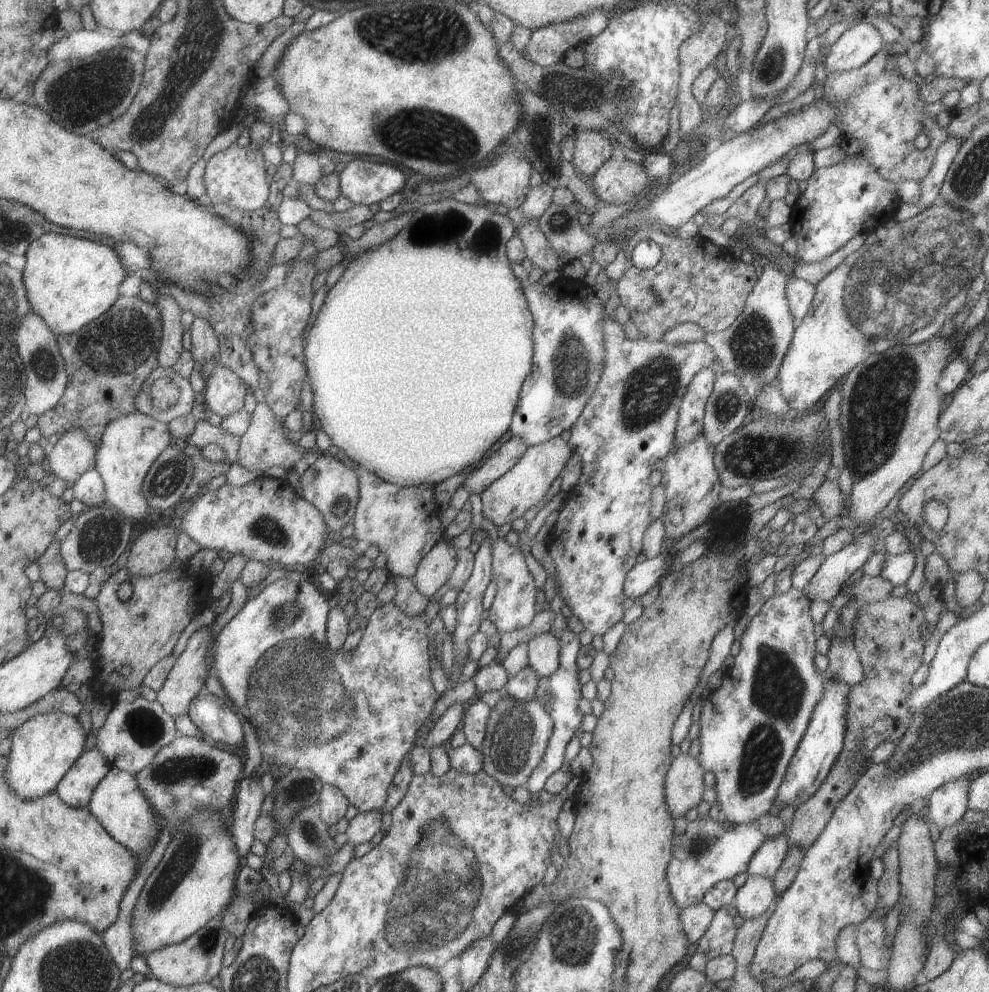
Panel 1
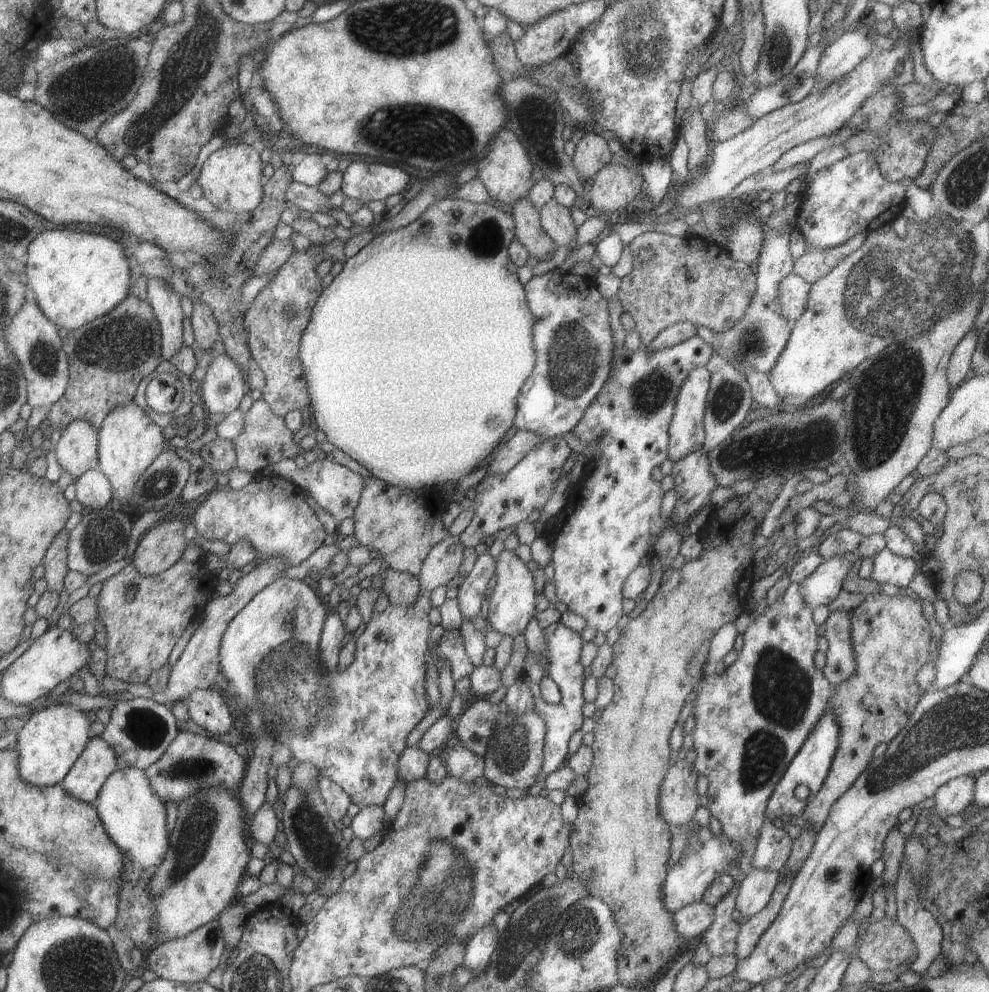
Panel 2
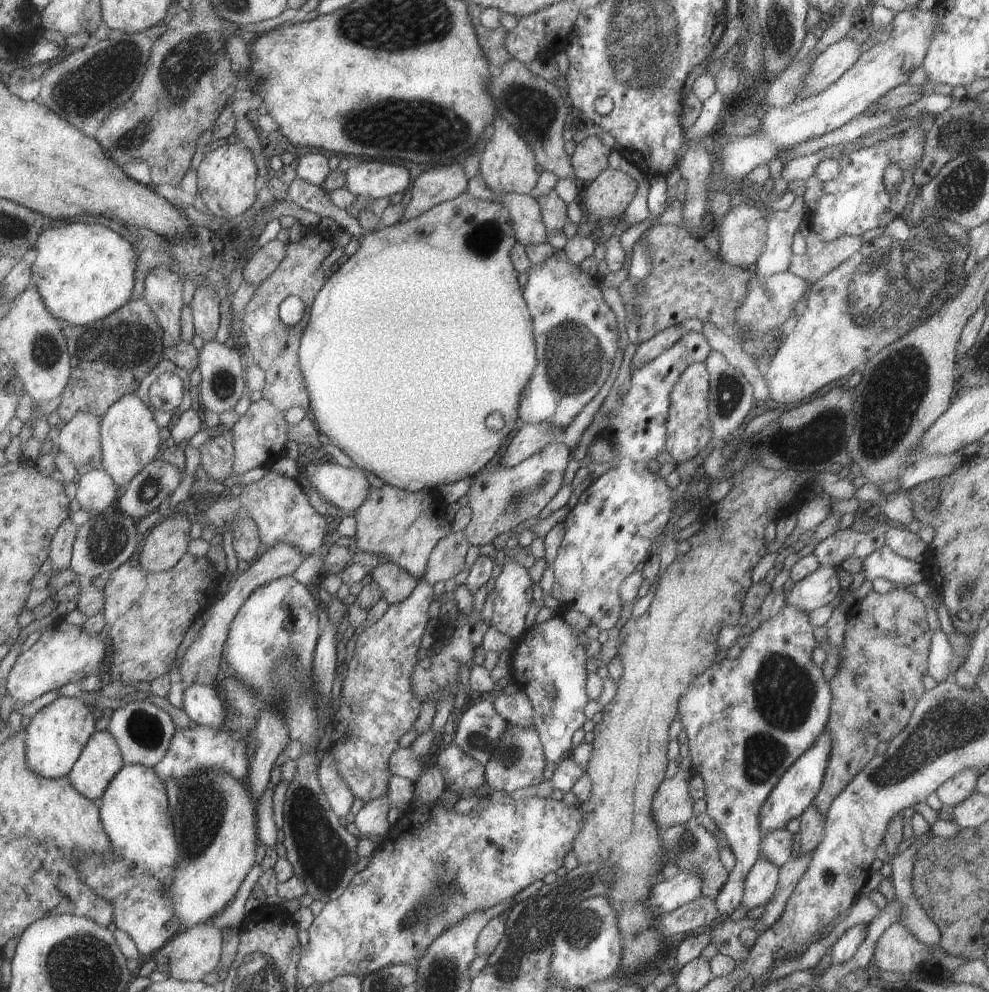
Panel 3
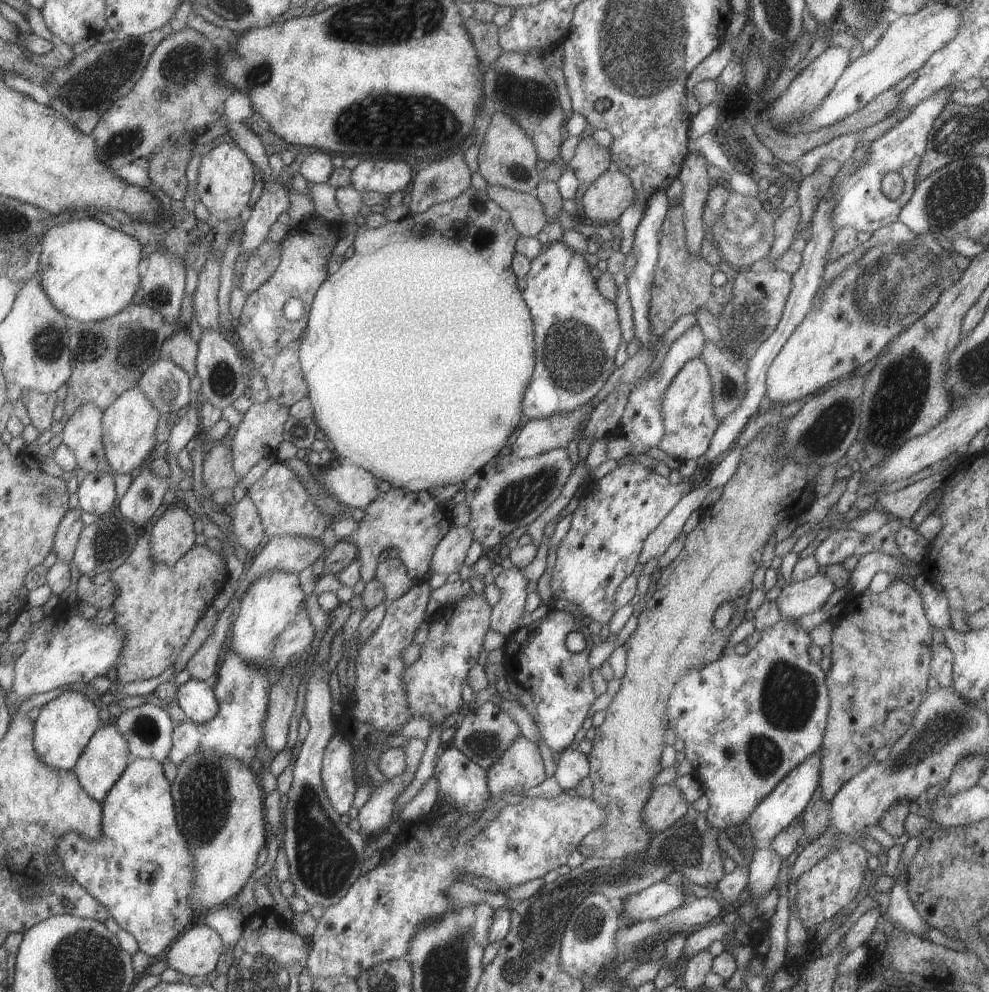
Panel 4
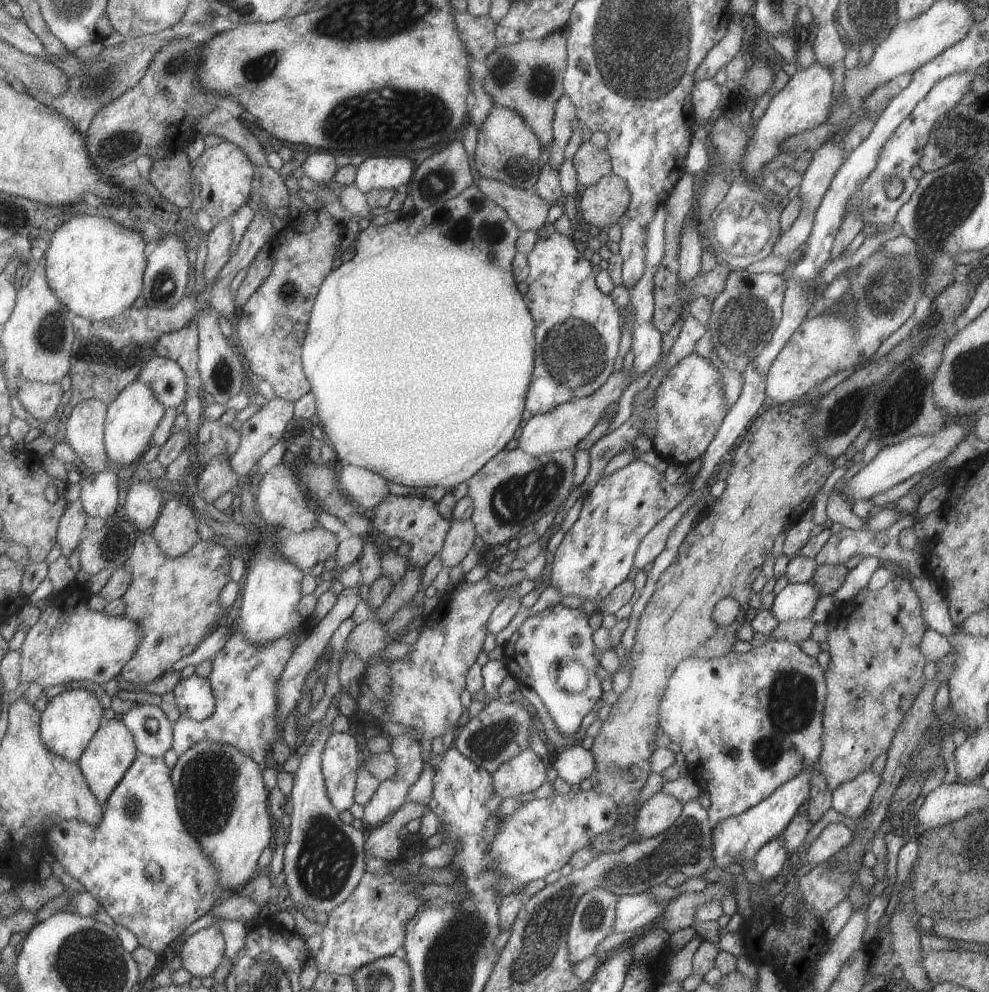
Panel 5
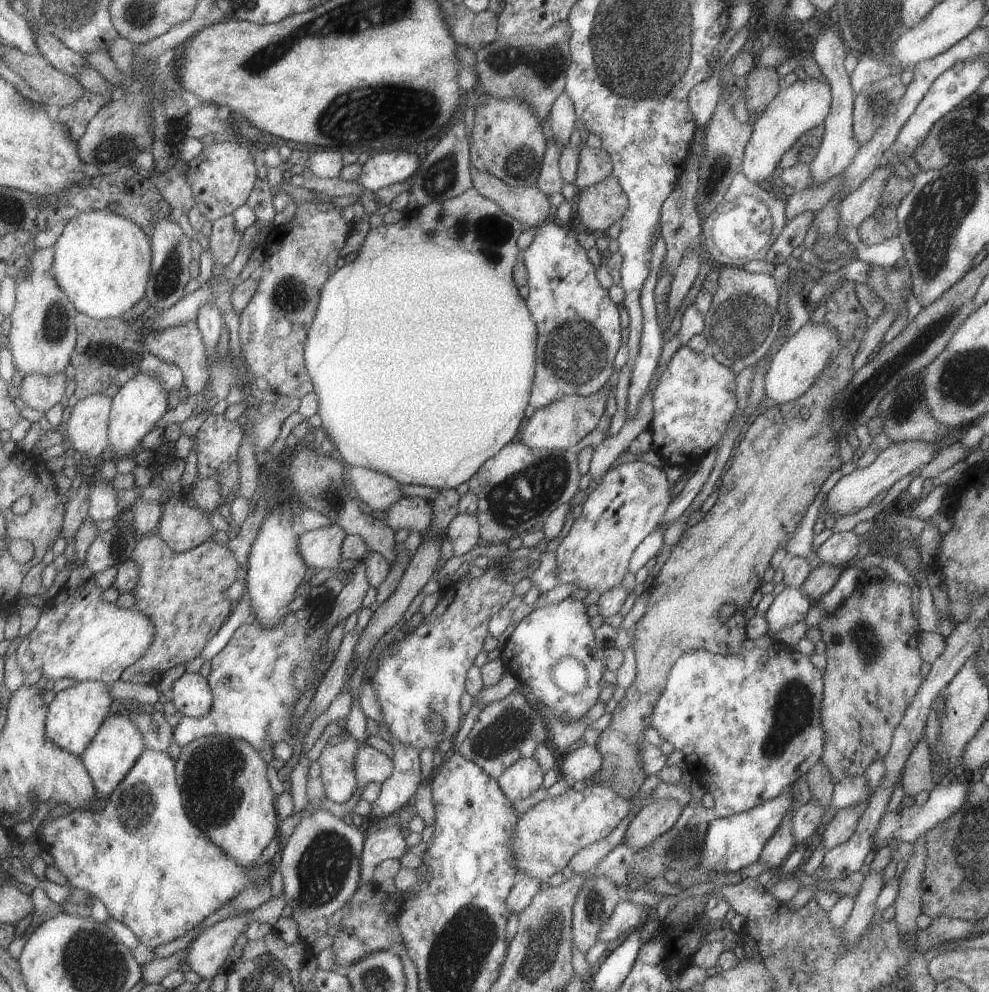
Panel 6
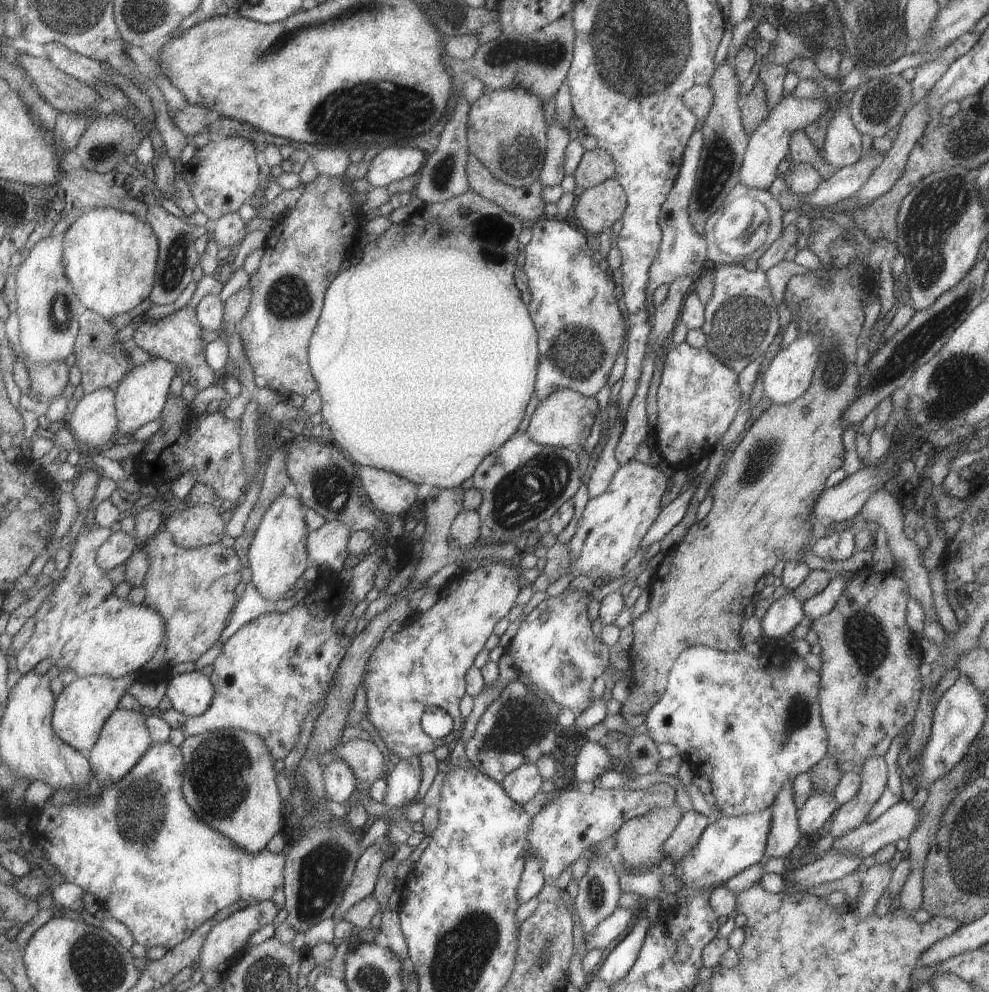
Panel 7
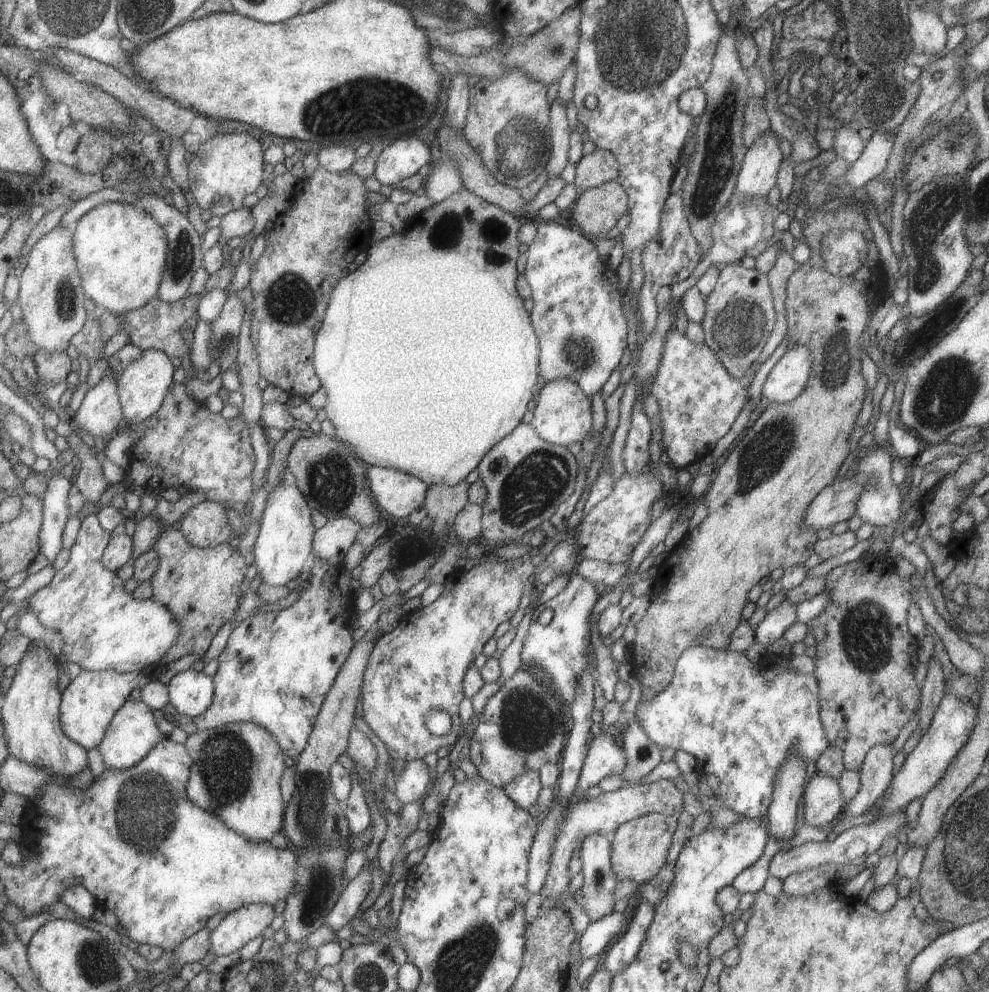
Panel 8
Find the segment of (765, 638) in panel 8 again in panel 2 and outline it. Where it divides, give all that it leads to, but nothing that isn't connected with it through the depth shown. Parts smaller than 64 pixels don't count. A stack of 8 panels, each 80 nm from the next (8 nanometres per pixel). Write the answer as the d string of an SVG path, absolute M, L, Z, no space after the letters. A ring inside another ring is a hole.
M849 554L822 561L798 584L800 599L811 608L829 604L839 594L843 575L849 570L853 560L854 556Z

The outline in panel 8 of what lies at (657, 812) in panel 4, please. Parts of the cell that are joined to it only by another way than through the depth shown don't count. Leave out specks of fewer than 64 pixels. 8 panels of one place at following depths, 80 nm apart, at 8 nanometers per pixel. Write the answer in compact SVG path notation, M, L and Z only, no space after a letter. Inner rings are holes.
M647 813L640 817L621 823L616 829L610 843L610 863L618 882L627 878L637 885L653 878L665 864L665 856L671 844L671 836L677 826L675 815Z

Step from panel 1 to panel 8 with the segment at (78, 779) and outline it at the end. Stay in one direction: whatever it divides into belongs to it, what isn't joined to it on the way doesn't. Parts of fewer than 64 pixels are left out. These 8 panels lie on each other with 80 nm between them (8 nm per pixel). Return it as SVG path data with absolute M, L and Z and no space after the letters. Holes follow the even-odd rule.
M141 699L136 701L125 701L113 715L111 722L107 725L104 737L98 744L105 769L124 769L139 762L162 737L156 725L153 709L149 708Z

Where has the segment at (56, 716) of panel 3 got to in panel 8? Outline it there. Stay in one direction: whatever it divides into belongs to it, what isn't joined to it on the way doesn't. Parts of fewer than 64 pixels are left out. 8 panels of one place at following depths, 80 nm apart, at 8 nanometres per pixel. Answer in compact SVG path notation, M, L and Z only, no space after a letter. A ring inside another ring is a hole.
M145 668L137 672L120 673L107 669L106 671L83 671L72 680L61 693L58 706L60 725L63 734L73 742L80 744L86 751L97 747L104 737L107 725L111 722L115 711L128 699L131 690L144 687L155 680L155 668Z

